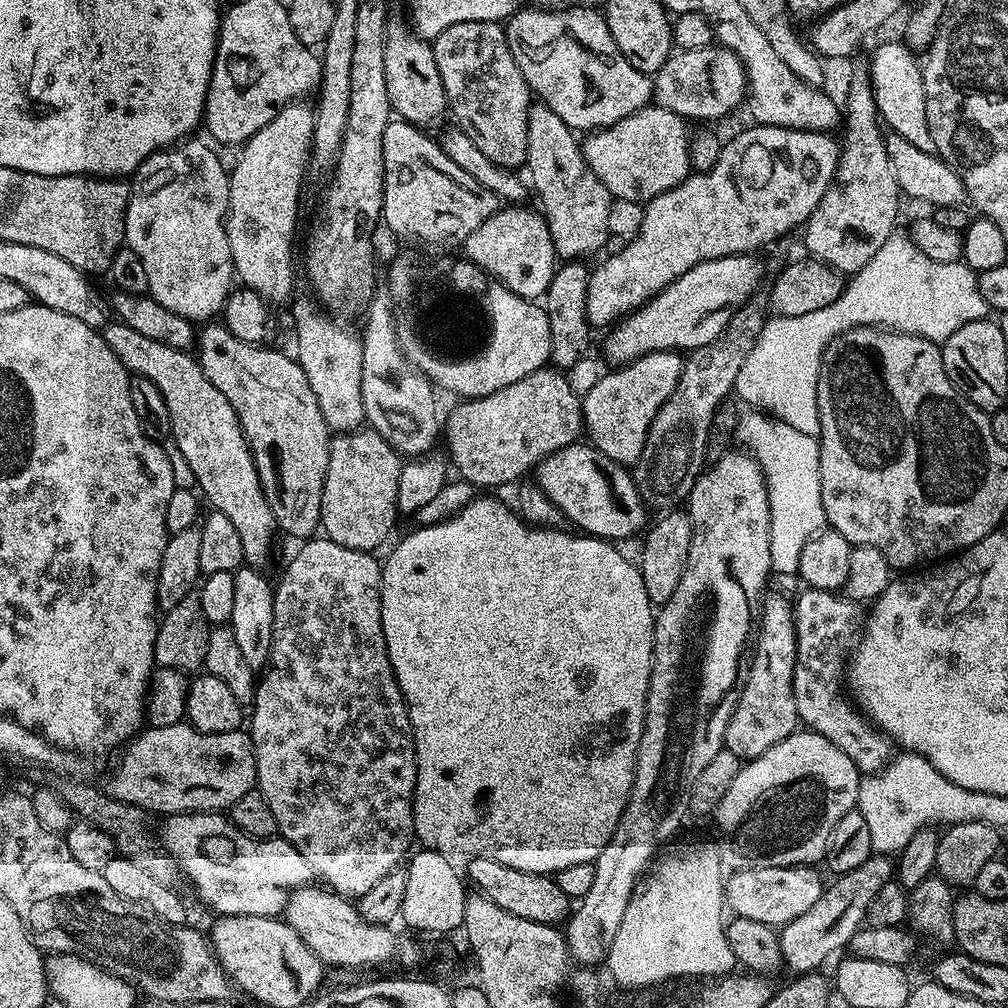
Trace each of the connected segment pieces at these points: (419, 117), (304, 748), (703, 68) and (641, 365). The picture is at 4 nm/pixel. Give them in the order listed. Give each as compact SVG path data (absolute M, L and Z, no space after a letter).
M389 23L384 38L386 94L390 94L393 113L399 119L417 126L428 126L424 124L432 124L446 116L449 102L442 86L442 74L438 74L438 62L434 62L431 43L417 36L407 23L404 24Z
M309 538L297 548L300 549L293 554L292 561L285 566L280 581L275 581L274 584L272 650L267 665L259 677L254 703L250 708L250 720L252 716L250 735L256 759L256 783L260 795L264 797L264 801L270 806L270 811L274 813L277 833L286 842L290 842L290 846L298 850L302 858L306 858L313 877L319 881L325 880L322 882L338 896L359 898L377 886L382 878L397 871L413 851L412 844L414 845L416 835L412 817L412 793L416 791L416 737L412 731L412 719L408 717L408 708L404 704L404 695L398 686L388 657L386 638L382 634L381 561L379 559L376 561L372 552L350 550L346 546L338 546L338 542L327 538Z
M713 46L702 50L673 51L670 59L654 73L652 94L655 107L683 116L685 121L712 122L728 116L743 105L748 90L744 63L729 48Z
M679 351L651 352L629 364L619 365L615 370L605 371L582 398L584 432L592 447L614 462L635 466L644 453L652 419L670 394L674 394L674 386L678 386L684 362L685 357Z

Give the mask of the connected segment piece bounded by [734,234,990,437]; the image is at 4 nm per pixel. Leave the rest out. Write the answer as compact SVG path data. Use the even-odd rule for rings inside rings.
M894 234L886 238L878 254L874 254L874 258L870 258L870 262L866 262L866 266L862 266L862 270L845 283L843 292L838 299L830 302L830 306L801 316L772 316L765 319L762 334L758 334L758 342L754 342L754 350L746 354L746 362L742 362L742 370L738 370L735 395L740 395L748 403L749 409L759 410L773 416L775 420L786 422L786 426L794 426L794 430L800 431L801 434L819 437L820 419L816 387L828 345L847 329L865 326L879 326L893 332L905 332L942 342L950 338L950 334L954 334L958 326L966 326L966 322L982 320L989 315L989 306L978 290L976 278L977 273L967 264L934 262L934 258L926 258L926 254L918 250L911 235Z

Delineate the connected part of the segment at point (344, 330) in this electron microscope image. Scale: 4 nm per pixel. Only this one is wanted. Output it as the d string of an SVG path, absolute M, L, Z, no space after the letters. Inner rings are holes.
M300 300L292 308L296 319L295 359L300 361L302 370L318 398L318 410L326 418L333 433L357 431L365 423L362 406L362 346L361 337L356 336L344 324L315 308L317 301Z

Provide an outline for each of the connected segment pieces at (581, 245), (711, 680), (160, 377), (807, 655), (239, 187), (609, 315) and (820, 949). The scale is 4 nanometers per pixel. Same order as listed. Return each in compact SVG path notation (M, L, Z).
M539 102L533 103L532 107L528 109L527 172L529 176L527 179L530 181L531 187L540 195L540 200L544 203L542 212L547 219L550 238L554 242L557 257L561 256L563 252L566 254L576 252L582 258L588 256L590 252L598 251L607 242L608 219L612 216L614 197L606 190L606 186L602 186L598 174L594 174L594 170L590 170L577 133L568 128L566 122L562 122L562 118L558 118L558 114L554 114L554 110L550 110Z
M728 450L720 461L705 467L686 501L686 511L692 523L690 554L682 582L678 582L678 590L670 594L670 602L663 604L654 616L648 710L644 714L644 729L636 751L638 779L632 786L632 793L628 795L610 842L596 856L596 874L590 894L581 898L566 921L568 952L577 964L597 966L607 961L618 926L642 877L661 849L673 839L671 836L679 830L684 816L689 815L688 803L694 782L698 774L706 770L710 758L714 758L722 747L719 739L708 740L708 727L712 724L716 707L723 702L724 695L736 680L740 655L744 652L744 643L752 628L752 604L748 601L748 592L740 585L731 568L744 568L744 584L748 588L767 589L768 576L773 575L770 562L770 502L764 471L747 451L735 451Z
M119 322L109 323L103 329L102 335L106 346L114 350L114 354L124 363L132 376L150 378L150 382L158 386L158 394L162 394L162 402L166 402L166 410L170 410L170 440L176 443L185 466L196 475L195 487L199 495L207 503L209 500L215 511L226 514L226 518L234 522L234 530L238 530L238 538L242 538L244 564L257 570L263 569L263 564L272 556L272 535L277 535L278 532L276 519L270 510L270 502L266 502L266 494L262 490L262 482L254 466L252 451L230 402L226 402L226 394L222 394L222 390L217 390L210 382L210 378L202 374L199 359L191 351L162 346L162 342L154 342L154 338L145 338L138 334L138 330L130 330L130 326Z
M805 587L800 597L795 597L796 614L796 665L794 666L794 702L798 706L799 723L805 729L822 734L822 738L830 738L842 754L846 754L854 762L861 773L880 772L893 759L893 741L889 740L879 728L863 712L854 707L853 701L846 695L846 665L850 653L862 631L861 605L848 599L843 594L827 592L817 588Z
M293 102L278 110L278 114L262 130L244 141L236 165L231 165L228 178L228 215L224 221L226 238L230 242L230 258L239 283L254 290L269 305L280 304L292 292L292 239L296 236L296 215L300 212L300 187L304 171L312 156L314 108L308 102Z
M756 124L751 127L746 129L745 132L738 133L729 144L727 141L721 147L716 165L708 172L689 174L678 186L674 186L670 190L658 194L653 200L647 201L643 205L644 217L640 220L640 233L621 252L614 253L609 260L604 260L597 268L593 267L591 269L588 285L586 286L586 318L593 329L599 330L599 328L604 327L604 329L607 329L609 326L615 325L617 321L627 316L629 312L635 312L637 308L647 304L653 296L657 296L670 282L674 282L679 276L686 274L686 270L690 270L702 262L713 260L714 258L759 253L759 248L766 247L771 240L776 240L779 236L786 235L787 232L792 231L794 228L797 227L796 229L799 229L807 224L810 214L814 214L818 202L822 202L822 194L826 194L826 190L836 176L836 167L840 161L841 141L837 137L835 140L835 135L827 132L807 132L806 130L794 130L793 128L770 126L769 124Z
M874 854L858 870L841 872L835 877L833 884L829 883L824 892L798 918L794 918L789 924L779 929L780 955L786 968L792 974L803 974L823 969L824 963L835 952L844 952L847 949L850 938L858 929L865 927L868 907L874 902L874 894L882 890L882 886L889 883L894 876L894 864L889 857Z

